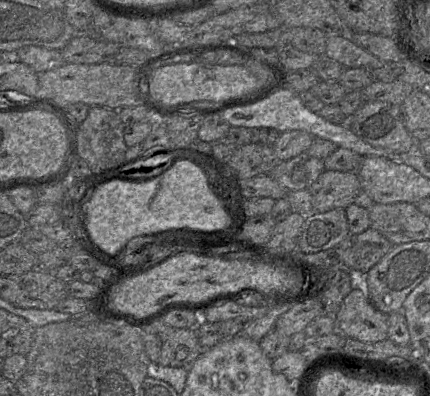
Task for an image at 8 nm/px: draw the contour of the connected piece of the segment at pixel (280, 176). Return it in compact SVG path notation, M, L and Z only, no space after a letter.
M307 152L280 161L271 176L286 190L287 195L287 192L310 190L324 171L324 159L318 159Z

